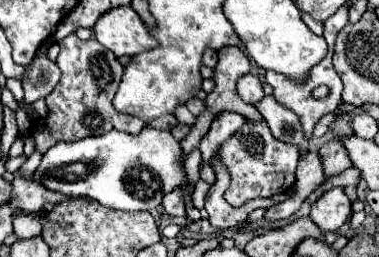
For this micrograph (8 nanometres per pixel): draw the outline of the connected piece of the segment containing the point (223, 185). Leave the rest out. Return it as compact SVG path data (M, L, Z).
M219 151L213 155L211 167L213 167L217 179L215 179L215 183L211 185L211 189L209 189L207 197L205 197L205 209L207 209L207 213L209 213L211 225L215 225L215 227L221 227L221 229L223 229L223 227L231 227L231 225L235 225L235 223L239 223L239 221L245 221L247 215L255 209L268 209L290 198L287 193L279 193L268 198L253 199L243 205L241 209L233 209L233 207L225 201L225 197L223 197L225 191L227 191L227 187L229 187L229 183L231 183L231 175L229 175L229 169L223 165Z

